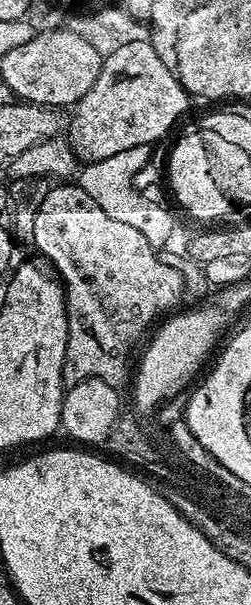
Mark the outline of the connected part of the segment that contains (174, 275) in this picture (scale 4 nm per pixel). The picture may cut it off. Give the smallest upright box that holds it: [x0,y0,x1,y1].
[31,183,186,388]

